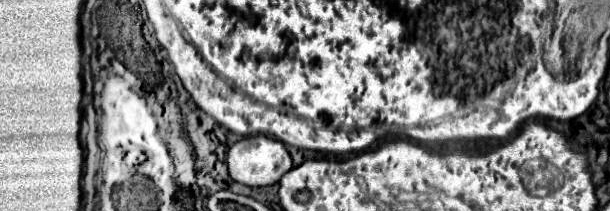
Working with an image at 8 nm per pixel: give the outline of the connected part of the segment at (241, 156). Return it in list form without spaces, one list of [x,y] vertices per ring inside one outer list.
[[[266,135],[244,137],[228,151],[228,171],[238,183],[250,187],[266,187],[280,181],[292,169],[292,159],[278,139]]]

